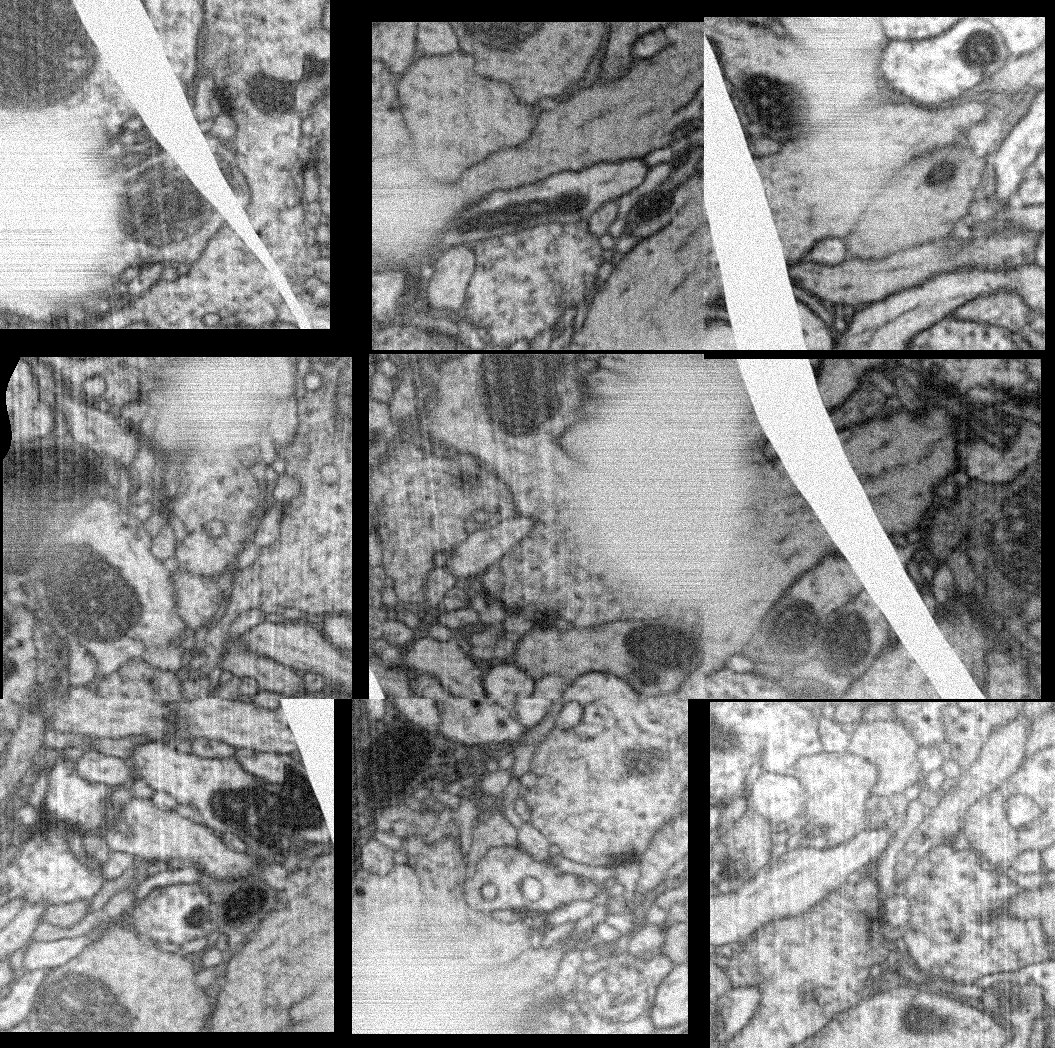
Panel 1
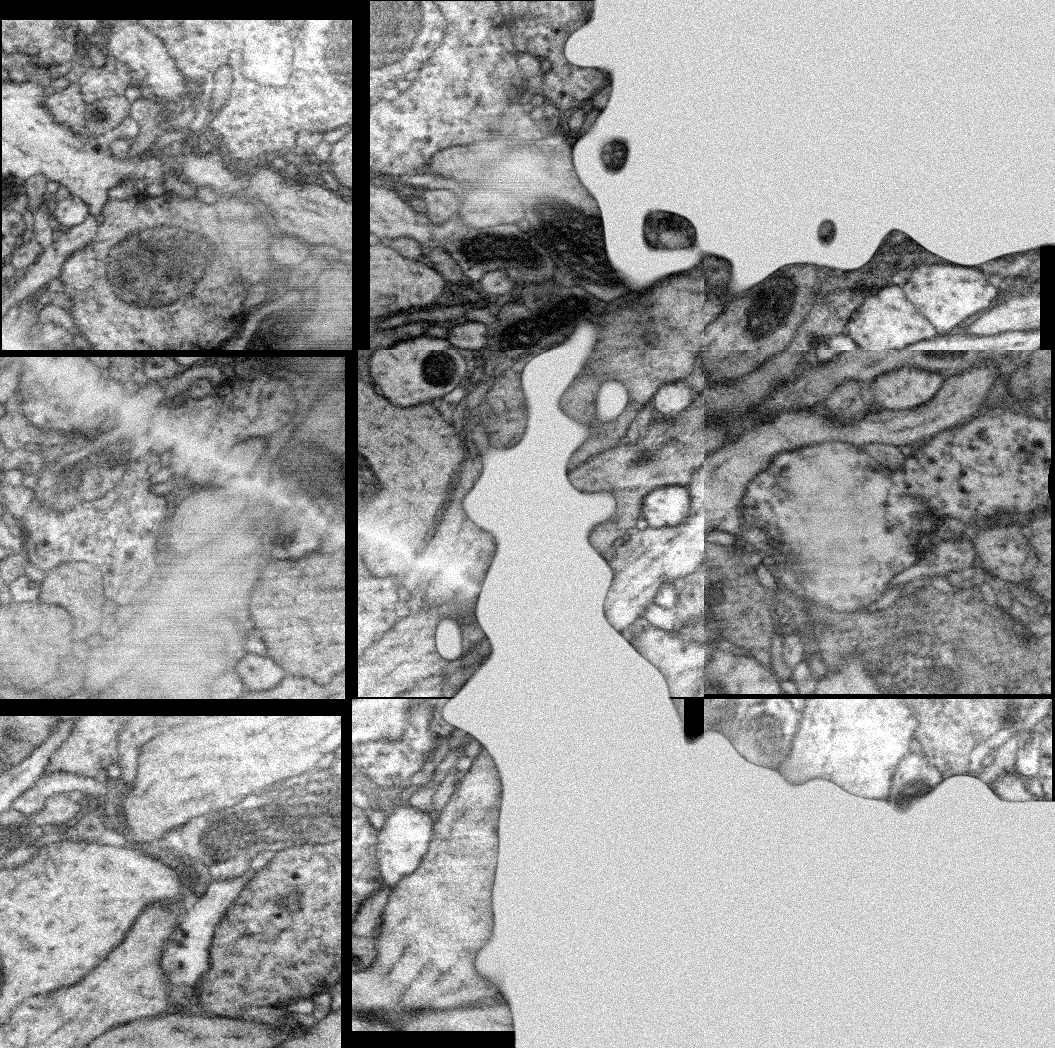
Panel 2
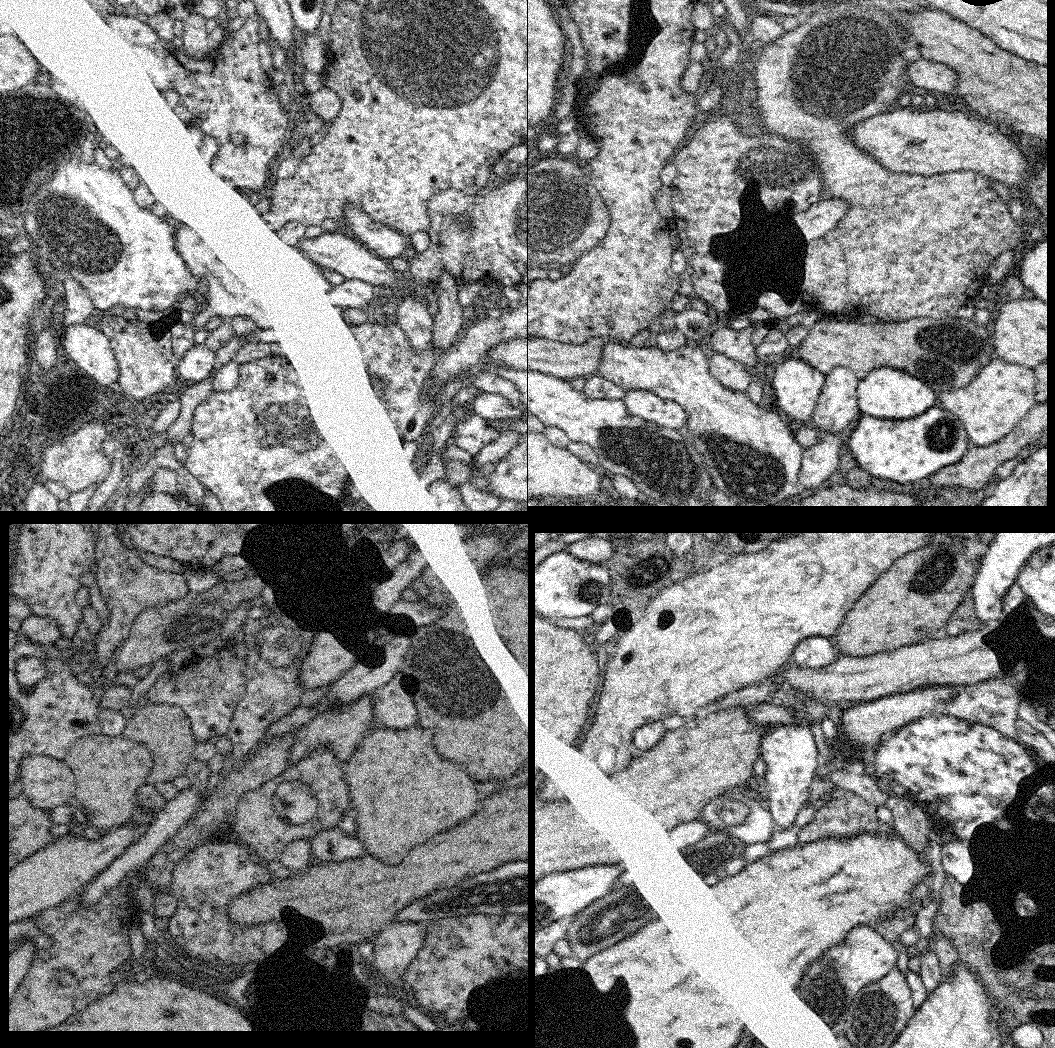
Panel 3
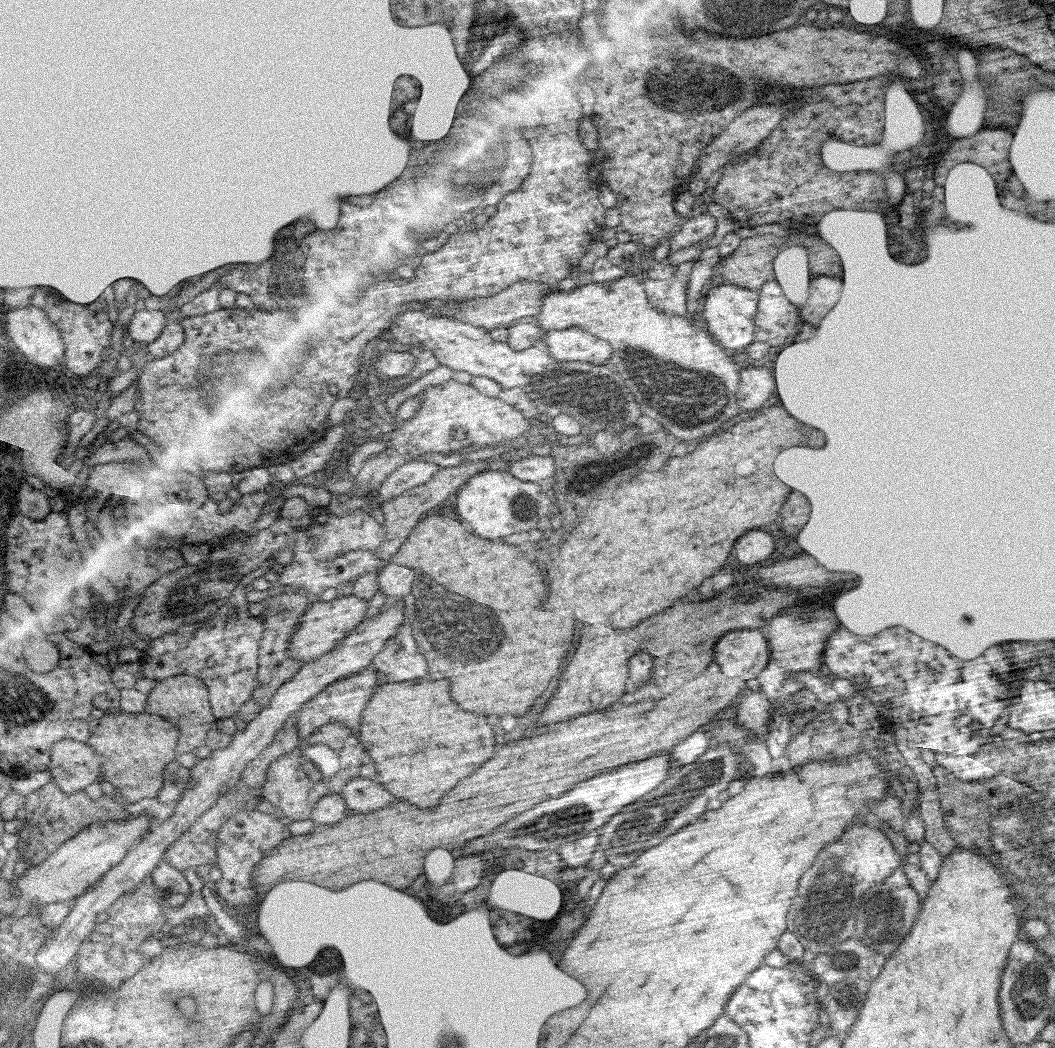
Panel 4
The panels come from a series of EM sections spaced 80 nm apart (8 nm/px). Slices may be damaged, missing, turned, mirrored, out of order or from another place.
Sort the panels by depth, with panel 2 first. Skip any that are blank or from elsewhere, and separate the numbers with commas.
2, 4, 3, 1

